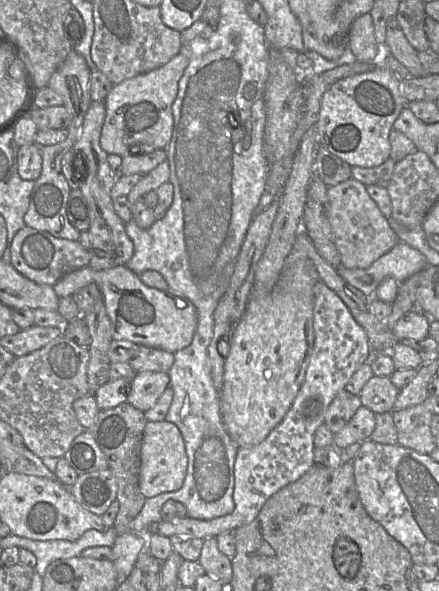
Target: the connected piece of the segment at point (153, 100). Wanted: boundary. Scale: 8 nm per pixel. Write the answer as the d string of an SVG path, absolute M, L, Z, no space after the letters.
M180 52L161 67L113 86L104 99L106 116L100 136L101 147L107 154L125 157L165 149L173 132L172 104L187 65L188 58Z

